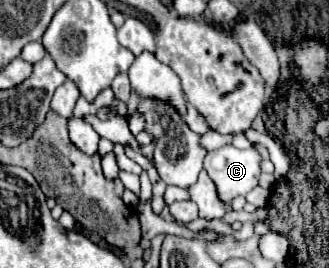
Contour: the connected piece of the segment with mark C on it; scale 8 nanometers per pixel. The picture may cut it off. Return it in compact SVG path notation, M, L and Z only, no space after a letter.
M226 144L206 154L204 168L216 184L220 200L230 204L236 196L246 196L258 184L260 160L262 154L258 148L240 150Z

